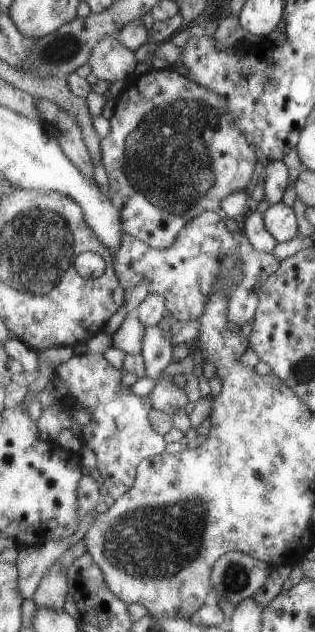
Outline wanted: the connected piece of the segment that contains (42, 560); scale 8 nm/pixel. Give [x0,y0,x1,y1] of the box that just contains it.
[16,539,73,598]

